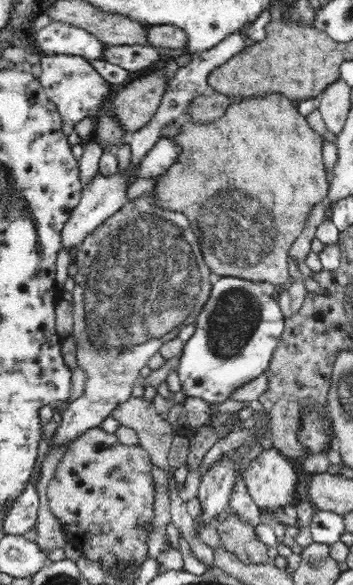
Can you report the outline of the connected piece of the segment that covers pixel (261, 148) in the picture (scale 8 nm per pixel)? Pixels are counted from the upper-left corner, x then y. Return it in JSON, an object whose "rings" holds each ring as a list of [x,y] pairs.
{"rings":[[[274,92],[254,98],[232,98],[232,106],[216,122],[194,122],[184,116],[178,120],[178,128],[180,132],[168,140],[180,146],[180,154],[166,174],[154,178],[156,204],[188,216],[214,278],[270,282],[280,290],[280,286],[292,280],[288,272],[290,248],[304,232],[312,208],[322,204],[330,192],[322,160],[324,138],[308,126],[306,116],[298,114],[288,96]]]}

